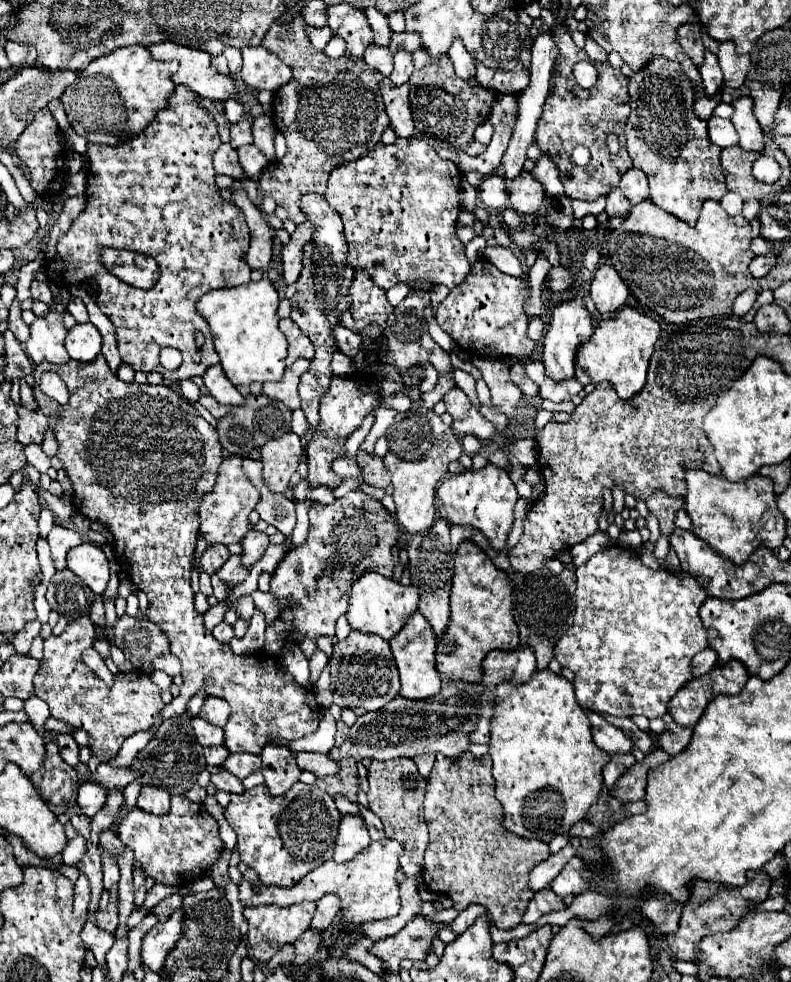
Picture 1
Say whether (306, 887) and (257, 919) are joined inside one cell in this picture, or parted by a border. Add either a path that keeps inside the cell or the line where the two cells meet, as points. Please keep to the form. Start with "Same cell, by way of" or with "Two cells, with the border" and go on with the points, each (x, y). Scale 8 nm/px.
Two cells, with the border (245, 908), (259, 907), (262, 905), (289, 907), (290, 905), (301, 903), (304, 901), (316, 903)

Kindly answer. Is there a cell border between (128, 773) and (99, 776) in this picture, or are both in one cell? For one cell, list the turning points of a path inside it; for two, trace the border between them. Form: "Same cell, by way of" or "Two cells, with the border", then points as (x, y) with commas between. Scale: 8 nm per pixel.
Same cell, by way of (114, 778)

